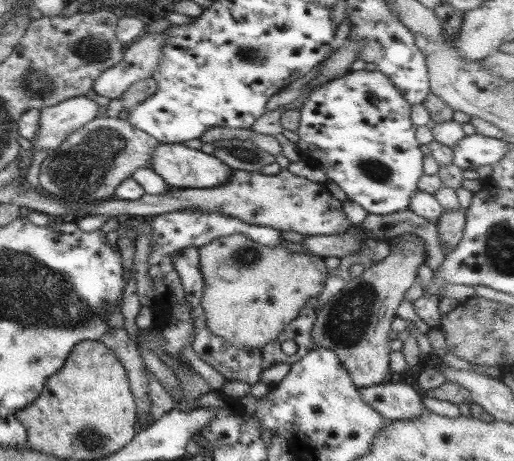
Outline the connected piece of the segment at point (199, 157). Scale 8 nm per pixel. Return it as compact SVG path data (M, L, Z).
M157 143L150 156L150 169L158 175L168 188L214 188L224 184L230 176L230 167L220 162L213 154L209 155L197 149L191 149L180 144Z

